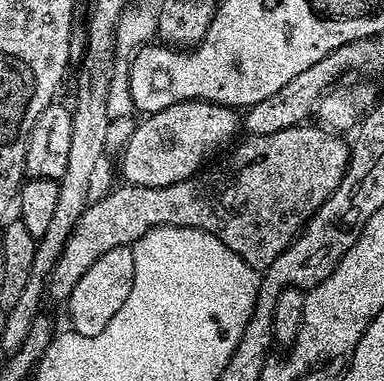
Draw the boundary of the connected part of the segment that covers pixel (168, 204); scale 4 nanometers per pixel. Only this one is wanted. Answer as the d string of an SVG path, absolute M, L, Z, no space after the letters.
M318 123L293 125L284 131L276 131L273 135L247 136L246 141L240 142L238 146L235 144L229 150L230 158L219 169L207 168L183 182L162 187L122 183L119 189L104 194L99 201L91 200L80 215L74 230L64 243L59 261L50 273L49 296L65 302L72 295L72 287L80 283L80 275L84 275L84 271L88 271L88 267L92 267L92 263L96 263L96 259L104 255L104 251L112 251L112 247L133 246L147 231L158 225L191 225L194 229L208 231L216 235L216 239L220 239L224 247L236 251L236 255L240 255L244 263L264 271L293 243L294 238L302 232L303 225L326 202L328 195L332 195L332 191L340 187L340 179L344 179L344 171L350 162L351 147L351 142L342 137L345 136Z

